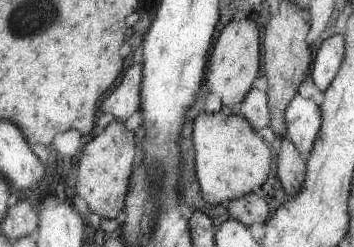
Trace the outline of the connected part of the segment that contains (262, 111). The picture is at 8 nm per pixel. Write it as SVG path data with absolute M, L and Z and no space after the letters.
M250 90L245 100L241 102L241 115L234 115L223 110L212 114L204 112L193 120L192 140L196 178L198 178L204 200L209 204L218 205L233 201L236 198L242 198L266 182L266 178L272 170L272 154L270 154L270 148L264 144L264 140L254 132L254 127L262 130L270 124L271 110L268 108L269 98L266 98L266 93L267 91L264 90Z

